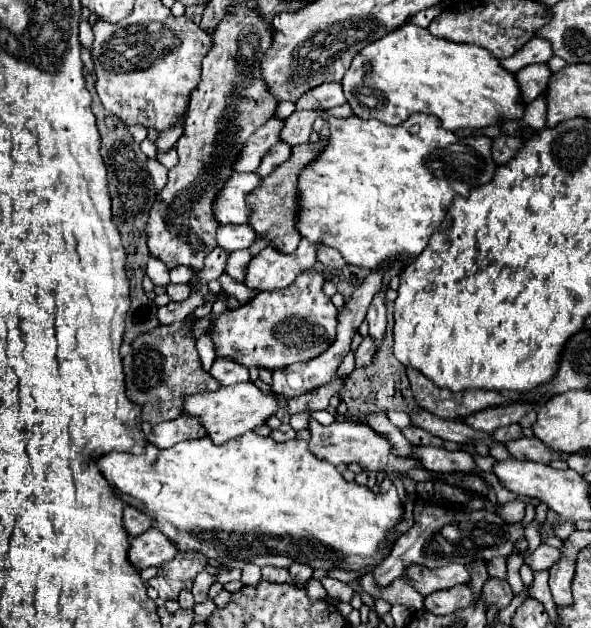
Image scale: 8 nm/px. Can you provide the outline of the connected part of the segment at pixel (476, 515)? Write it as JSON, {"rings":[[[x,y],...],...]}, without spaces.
{"rings":[[[416,502],[414,506],[414,526],[396,540],[390,556],[374,570],[374,580],[378,586],[388,586],[392,580],[400,578],[402,570],[410,564],[422,564],[426,568],[446,566],[450,562],[470,564],[476,560],[492,560],[494,556],[508,558],[516,550],[516,542],[526,538],[522,522],[510,524],[502,520],[498,512],[490,512],[486,508],[464,512],[454,510],[434,502]]]}

